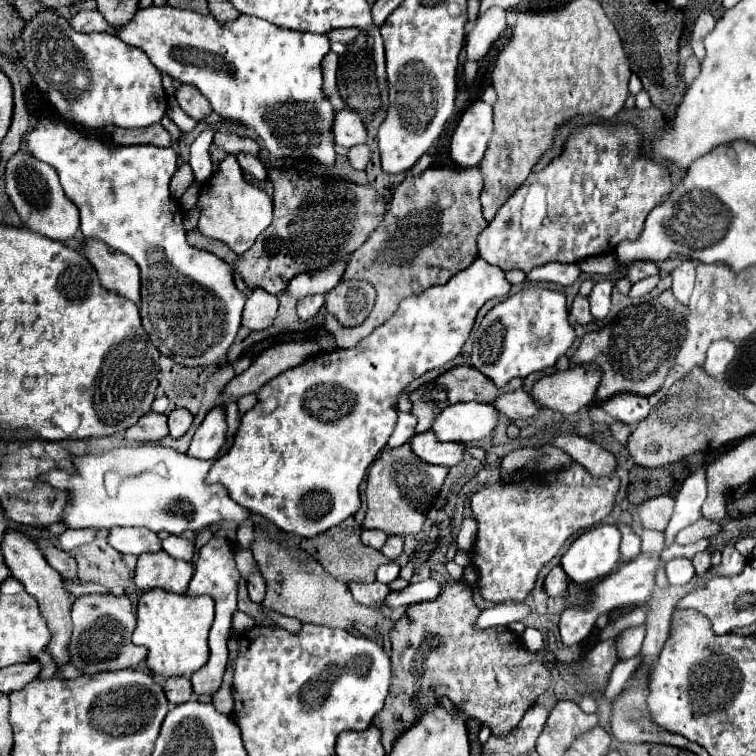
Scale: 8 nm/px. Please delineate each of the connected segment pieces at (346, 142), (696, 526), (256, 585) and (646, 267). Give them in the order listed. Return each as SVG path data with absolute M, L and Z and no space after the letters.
M351 109L335 111L333 139L335 139L335 145L341 145L341 147L353 147L353 145L365 143L367 131L361 117Z
M699 519L695 523L691 523L689 527L681 529L675 535L675 543L679 545L691 545L699 539L711 539L721 531L721 525L717 521L709 521L709 519Z
M255 569L255 573L249 577L247 581L247 589L249 589L249 597L253 603L261 603L265 597L265 581L259 573L259 569Z
M635 261L635 263L631 263L631 267L627 269L627 277L635 283L635 281L639 281L639 279L643 279L643 277L649 277L649 275L653 275L653 273L659 273L659 269L657 269L657 265L653 263L653 261Z

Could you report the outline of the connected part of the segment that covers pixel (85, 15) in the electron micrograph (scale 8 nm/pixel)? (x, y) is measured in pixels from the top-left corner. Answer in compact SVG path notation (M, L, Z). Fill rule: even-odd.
M81 9L73 15L71 27L79 33L93 33L93 31L107 31L109 23L101 17L101 13L97 9L93 9L93 11Z

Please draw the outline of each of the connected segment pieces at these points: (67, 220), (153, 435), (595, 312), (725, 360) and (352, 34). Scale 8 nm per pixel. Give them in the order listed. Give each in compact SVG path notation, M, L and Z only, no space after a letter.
M17 151L5 167L5 191L27 229L55 241L71 239L79 229L77 207L65 197L57 171L27 151Z
M147 413L125 431L125 439L135 443L159 443L167 435L167 415Z
M599 281L591 295L589 295L589 301L591 301L591 315L595 321L603 321L611 309L611 289L613 289L613 283L609 281Z
M719 339L707 349L703 369L711 377L723 377L723 373L727 371L727 365L731 363L733 357L735 357L735 345L727 339Z
M353 27L353 29L335 29L335 31L329 33L327 37L329 37L331 41L353 41L357 35L359 35L359 29Z

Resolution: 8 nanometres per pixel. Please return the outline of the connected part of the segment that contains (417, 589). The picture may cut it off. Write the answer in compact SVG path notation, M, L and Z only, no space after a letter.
M425 579L419 583L409 583L403 591L391 591L385 597L385 607L407 607L421 601L433 601L443 591L443 585L435 579Z

